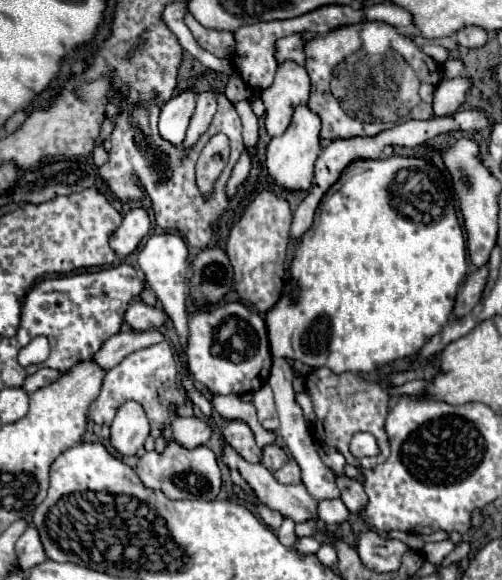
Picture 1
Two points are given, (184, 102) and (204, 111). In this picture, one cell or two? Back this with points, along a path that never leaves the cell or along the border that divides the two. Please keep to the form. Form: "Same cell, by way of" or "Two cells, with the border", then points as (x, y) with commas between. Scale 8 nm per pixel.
Two cells, with the border (181, 146), (186, 135), (186, 130), (188, 129), (188, 124), (190, 123), (190, 118), (192, 117), (192, 114), (194, 113), (196, 107), (197, 97)

